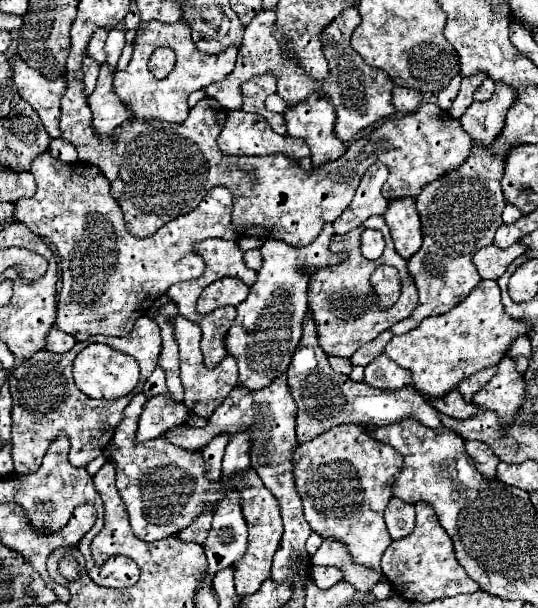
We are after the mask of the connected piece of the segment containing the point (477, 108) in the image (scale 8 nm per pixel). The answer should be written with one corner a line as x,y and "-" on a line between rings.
496,81
496,91
490,101
486,103
472,103
468,111
460,117
464,131
474,139
480,141
484,147
492,147
496,137
500,135
506,119
506,111
512,107
516,91
504,81

